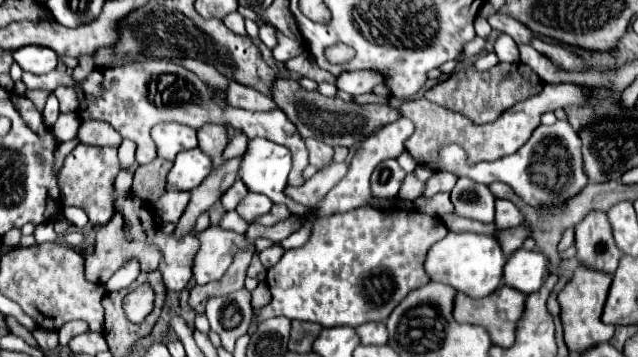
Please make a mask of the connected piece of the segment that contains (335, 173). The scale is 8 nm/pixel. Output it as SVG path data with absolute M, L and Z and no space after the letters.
M331 163L327 169L317 171L301 187L287 187L287 195L307 209L315 209L317 203L347 175L349 163Z

